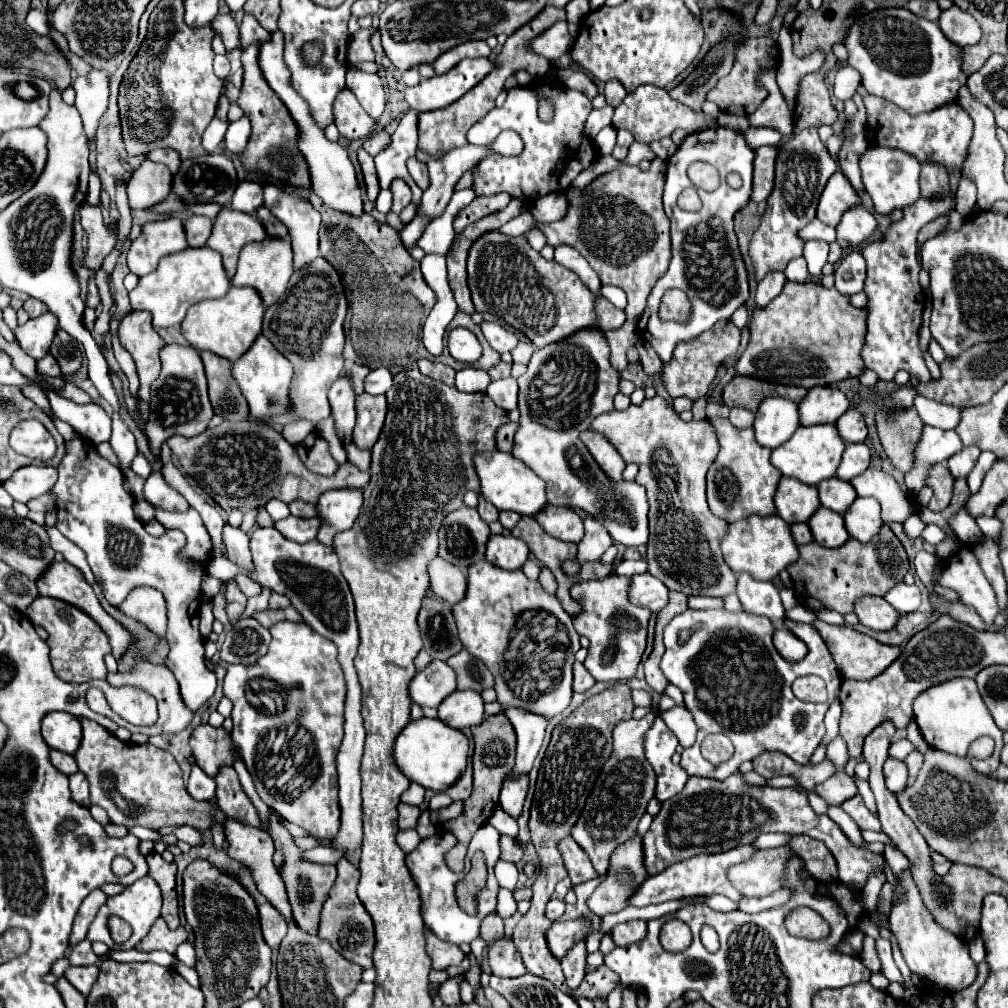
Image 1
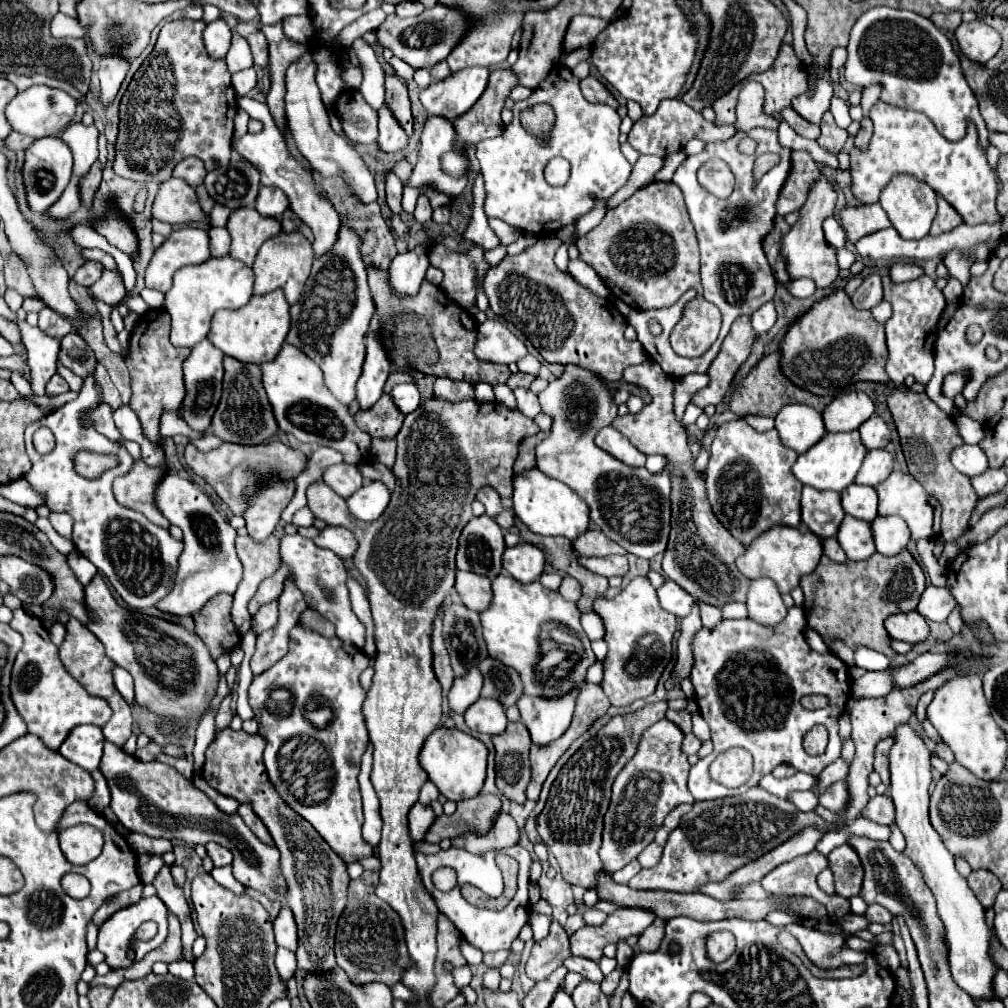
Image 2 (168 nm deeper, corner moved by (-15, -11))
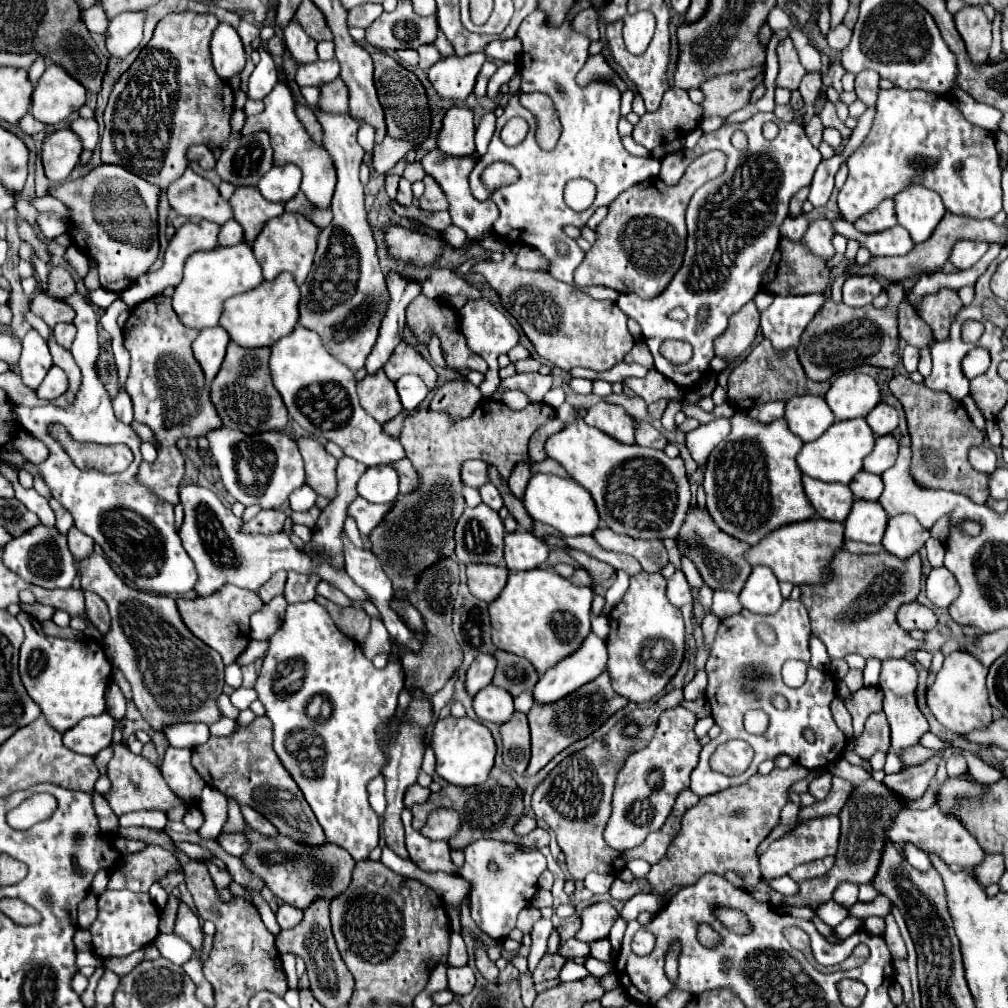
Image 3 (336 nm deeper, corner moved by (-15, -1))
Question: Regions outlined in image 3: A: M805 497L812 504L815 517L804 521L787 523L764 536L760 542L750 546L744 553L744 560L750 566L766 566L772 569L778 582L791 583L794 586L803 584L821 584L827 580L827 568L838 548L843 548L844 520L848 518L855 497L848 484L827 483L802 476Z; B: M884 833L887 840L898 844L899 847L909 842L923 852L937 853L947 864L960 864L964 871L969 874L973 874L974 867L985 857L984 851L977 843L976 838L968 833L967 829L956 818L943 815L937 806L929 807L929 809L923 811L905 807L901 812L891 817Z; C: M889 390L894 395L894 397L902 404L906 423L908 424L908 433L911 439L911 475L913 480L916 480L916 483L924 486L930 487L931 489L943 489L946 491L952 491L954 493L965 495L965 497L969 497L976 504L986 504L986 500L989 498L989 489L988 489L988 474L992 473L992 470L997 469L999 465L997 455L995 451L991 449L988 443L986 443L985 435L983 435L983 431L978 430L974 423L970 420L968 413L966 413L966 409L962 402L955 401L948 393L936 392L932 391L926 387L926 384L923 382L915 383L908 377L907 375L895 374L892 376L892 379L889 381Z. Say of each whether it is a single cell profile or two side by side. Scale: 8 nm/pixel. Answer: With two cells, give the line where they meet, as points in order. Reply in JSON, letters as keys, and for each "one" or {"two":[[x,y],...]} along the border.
{"A":{"two":[[815,516],[829,520],[842,524]]},"B":"one","C":{"two":[[985,443],[973,445],[967,451],[967,460],[978,471],[987,474]]}}

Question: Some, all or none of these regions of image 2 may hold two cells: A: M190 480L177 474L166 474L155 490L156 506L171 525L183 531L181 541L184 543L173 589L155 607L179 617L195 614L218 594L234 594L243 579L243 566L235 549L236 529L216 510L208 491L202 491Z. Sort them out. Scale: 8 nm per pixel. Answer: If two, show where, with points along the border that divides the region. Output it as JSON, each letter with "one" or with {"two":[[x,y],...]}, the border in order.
{"A":"one"}

